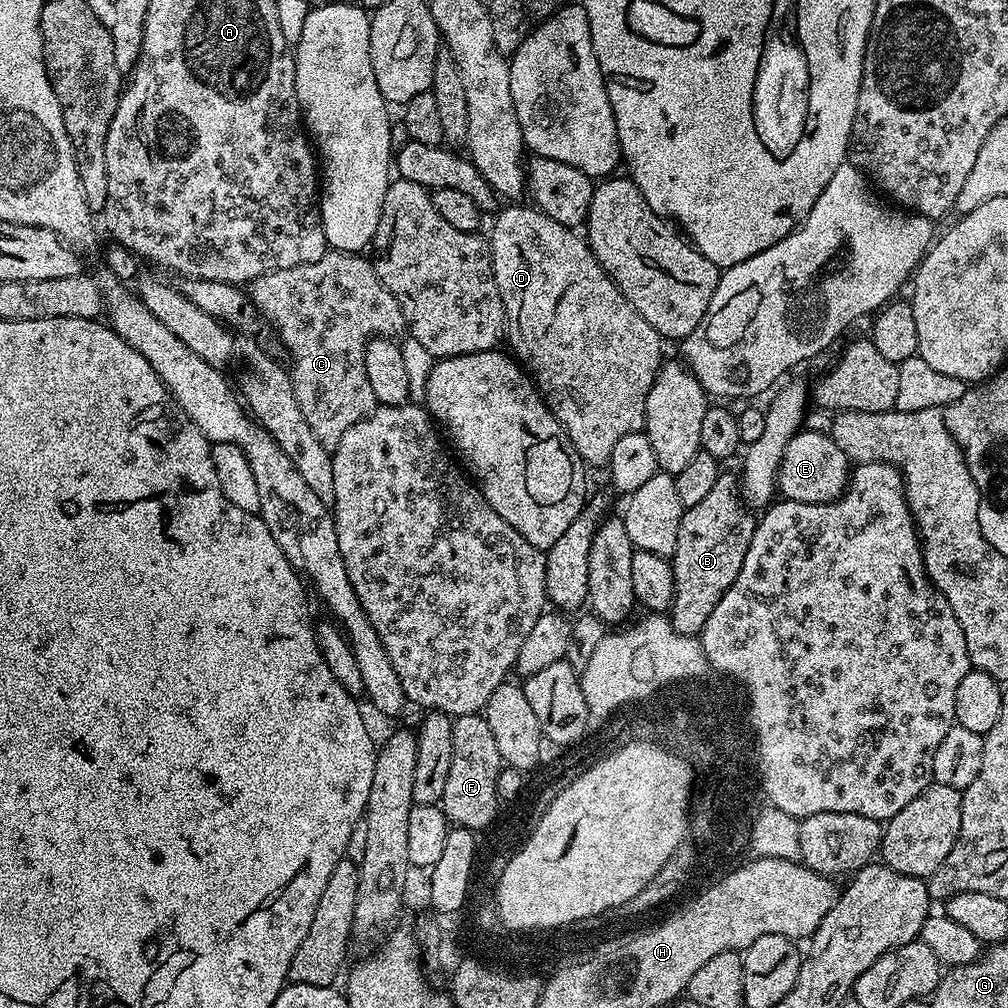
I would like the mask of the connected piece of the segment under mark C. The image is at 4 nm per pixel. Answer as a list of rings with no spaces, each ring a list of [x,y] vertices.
[[[329,250],[322,258],[318,258],[318,262],[306,262],[286,270],[273,270],[265,276],[257,277],[250,284],[251,307],[256,312],[260,311],[280,331],[280,340],[292,359],[290,375],[294,398],[298,398],[298,406],[306,422],[310,422],[314,438],[318,438],[318,442],[322,442],[322,446],[329,450],[338,446],[342,434],[354,426],[354,422],[366,418],[378,407],[374,390],[370,390],[370,381],[366,378],[364,345],[369,338],[396,334],[392,332],[405,327],[404,315],[394,294],[382,286],[375,263],[366,257],[367,255],[354,252]]]

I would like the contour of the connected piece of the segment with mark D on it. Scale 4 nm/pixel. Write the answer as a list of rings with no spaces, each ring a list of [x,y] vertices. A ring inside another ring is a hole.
[[[535,206],[527,207],[501,207],[490,235],[494,282],[506,317],[506,344],[508,340],[511,355],[530,373],[585,465],[605,467],[621,438],[643,429],[646,400],[662,367],[662,337],[630,306],[579,231],[554,222]]]

